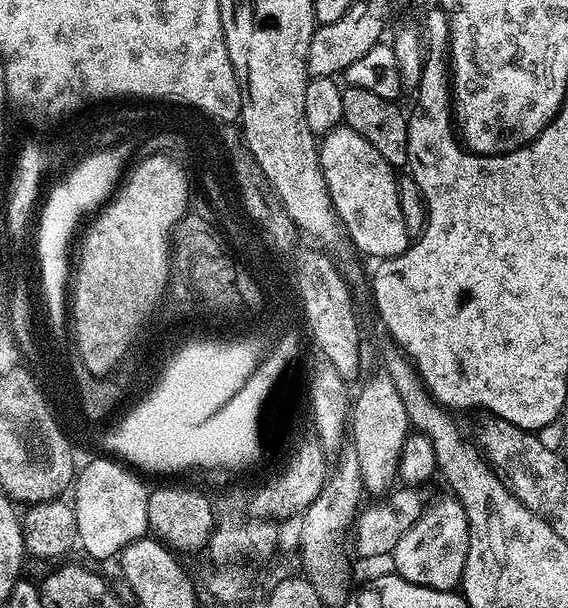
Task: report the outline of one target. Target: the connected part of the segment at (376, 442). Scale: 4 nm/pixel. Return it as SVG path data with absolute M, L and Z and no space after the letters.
M378 369L364 379L361 380L362 388L356 391L352 399L348 435L356 449L357 460L360 461L365 494L382 497L395 486L398 462L404 445L412 434L412 428L408 409L404 409L404 401L400 401L400 393L396 393L396 385L392 385L390 374L385 369Z

